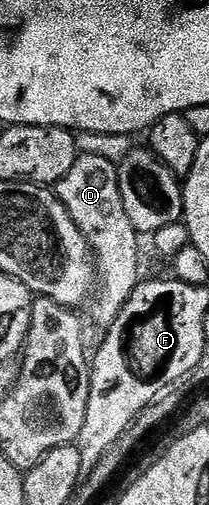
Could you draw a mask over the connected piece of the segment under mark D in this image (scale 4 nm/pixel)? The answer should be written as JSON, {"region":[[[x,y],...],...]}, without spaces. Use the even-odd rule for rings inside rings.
{"region":[[[98,154],[77,155],[74,166],[70,166],[70,174],[62,178],[54,186],[56,196],[66,206],[70,218],[78,226],[78,230],[92,247],[98,269],[98,287],[91,297],[92,320],[107,330],[128,298],[139,284],[142,274],[140,270],[140,234],[133,222],[126,215],[126,206],[122,206],[122,190],[118,182],[120,173],[117,161],[98,158]]]}

